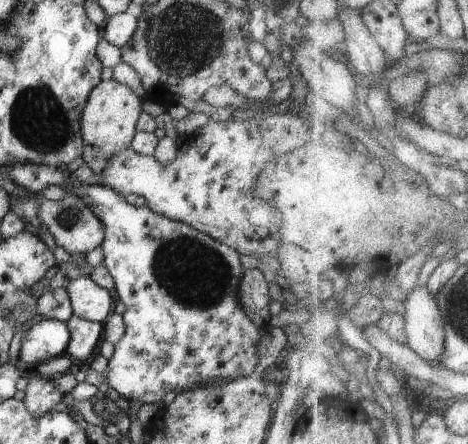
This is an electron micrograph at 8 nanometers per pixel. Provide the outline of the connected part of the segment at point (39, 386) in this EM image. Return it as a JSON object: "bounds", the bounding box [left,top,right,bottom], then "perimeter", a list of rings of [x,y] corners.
{"bounds":[22,377,63,418],"perimeter":[[[43,377],[29,379],[25,395],[25,399],[22,402],[34,418],[44,416],[54,407],[57,407],[63,396],[55,388],[52,380],[47,380]]]}

